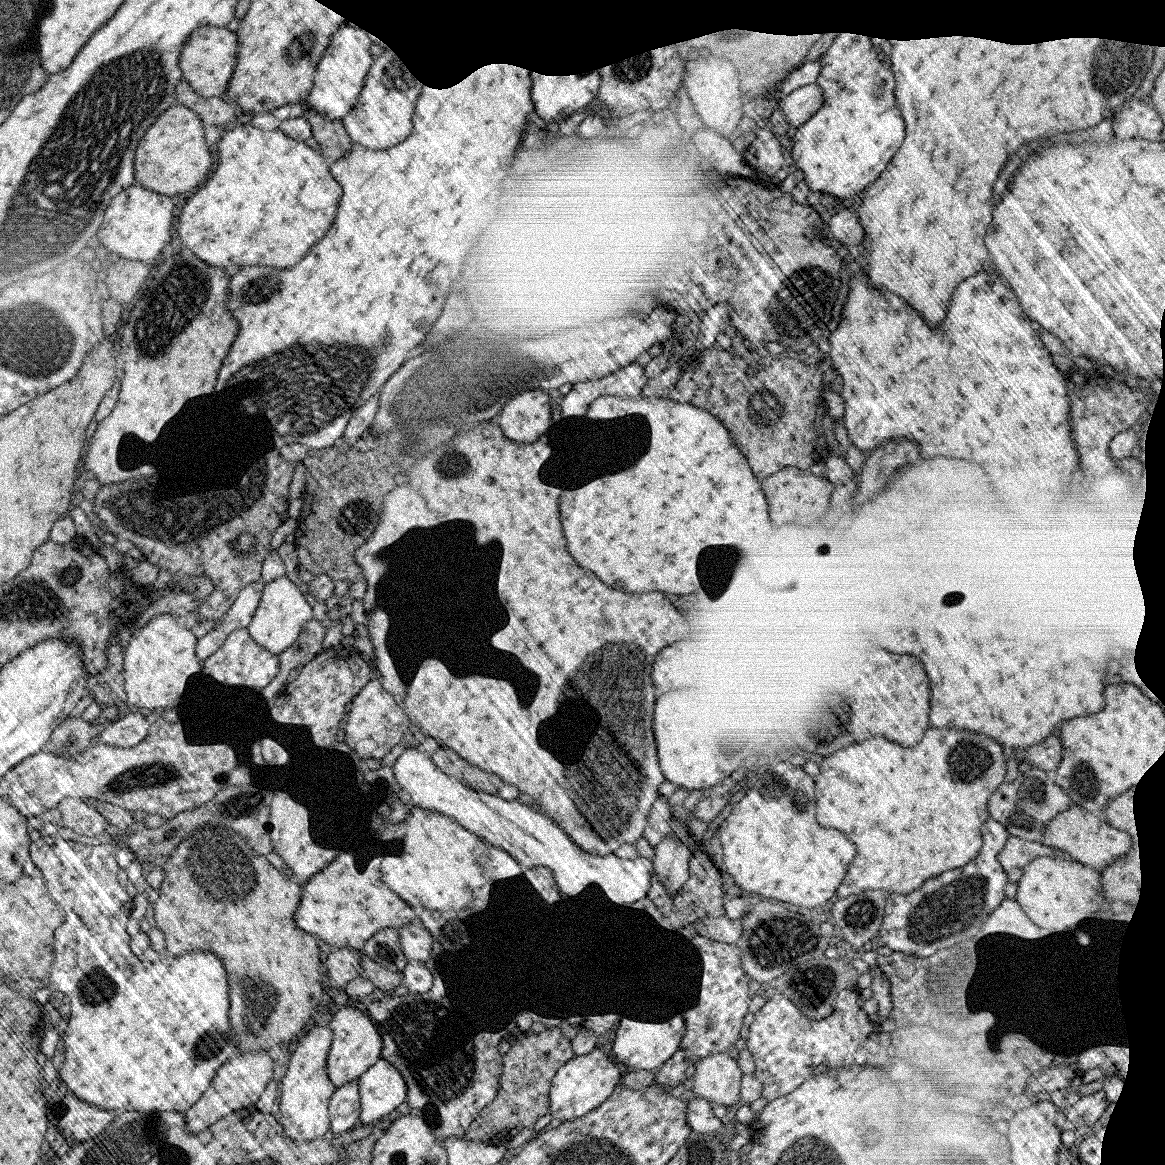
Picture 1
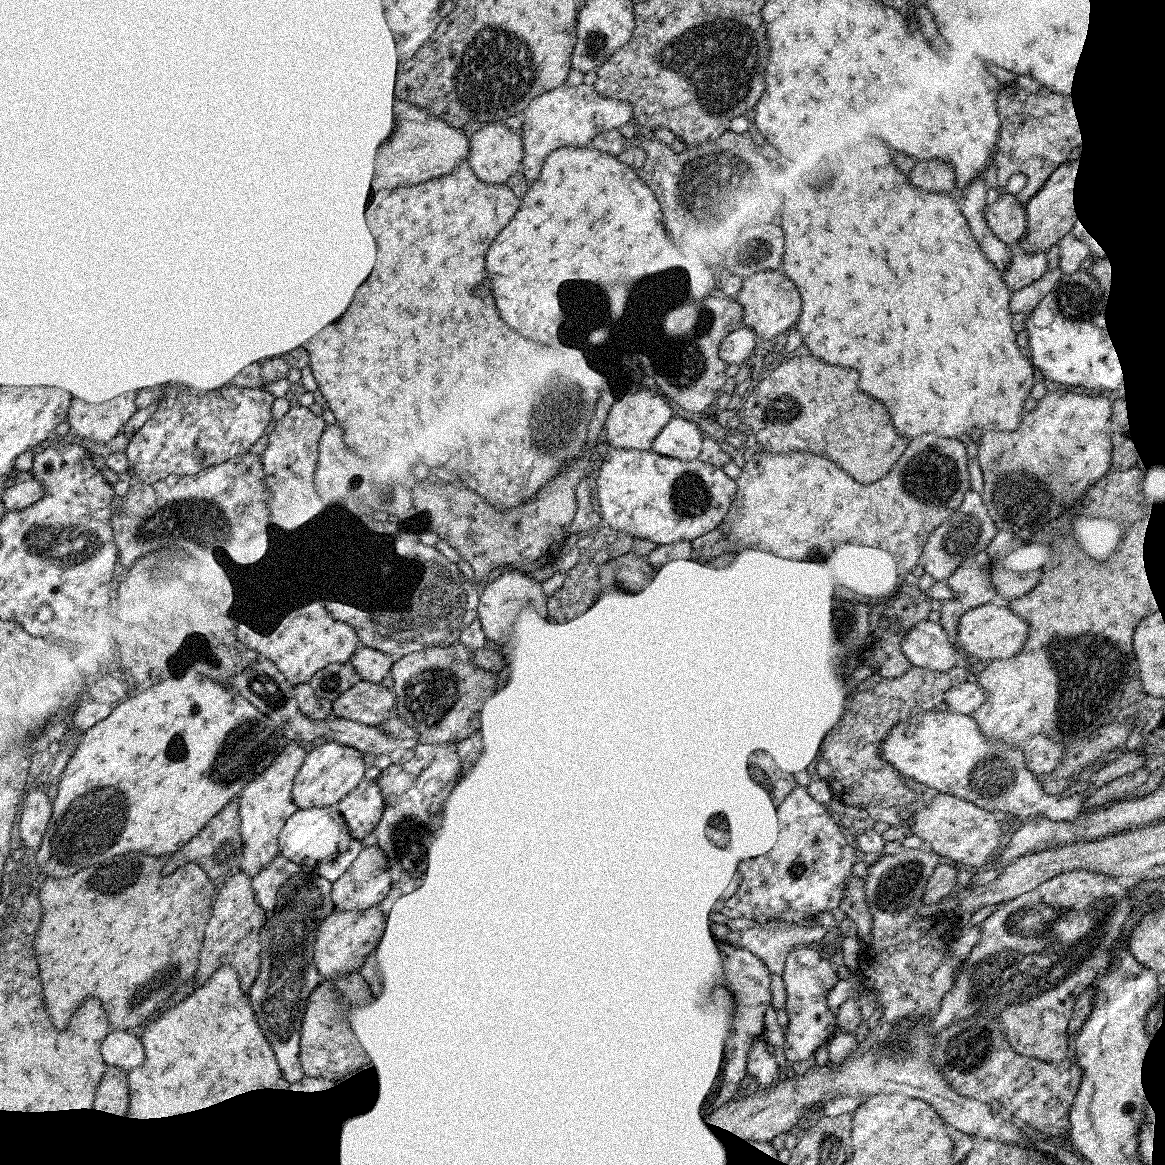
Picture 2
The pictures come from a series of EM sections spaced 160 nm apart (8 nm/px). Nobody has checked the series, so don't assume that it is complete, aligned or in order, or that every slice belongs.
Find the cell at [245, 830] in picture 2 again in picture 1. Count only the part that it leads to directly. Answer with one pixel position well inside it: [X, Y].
[304, 1108]

